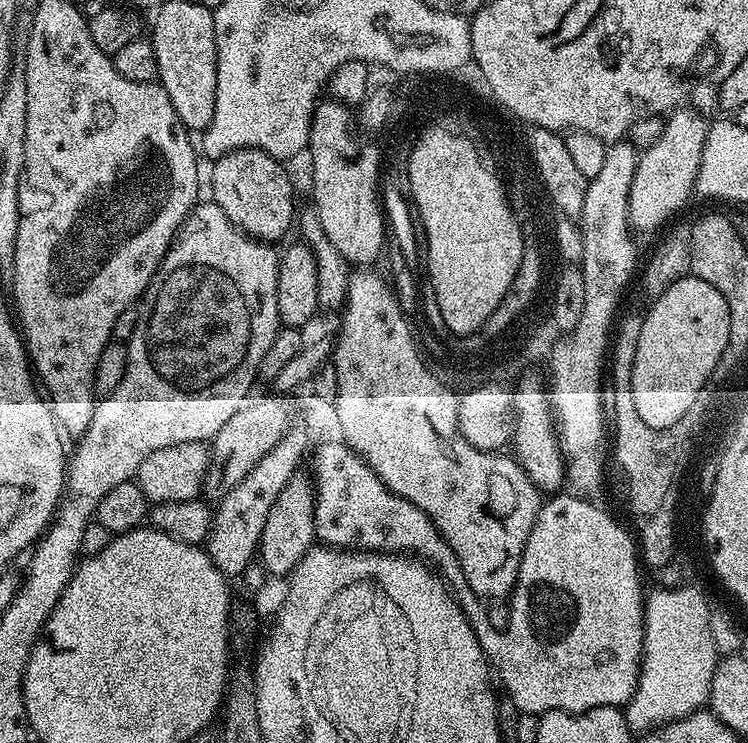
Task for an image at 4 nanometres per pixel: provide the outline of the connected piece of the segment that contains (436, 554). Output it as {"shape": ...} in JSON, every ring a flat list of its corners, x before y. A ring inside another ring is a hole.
{"shape":[[343,442,335,443,322,445,312,456,310,476,316,490,317,541,341,550,407,554,427,564,444,581,460,611,469,618,475,617,476,607,482,604,481,597,470,590,470,582,466,582,454,550,450,550,434,522,418,506,390,491,353,448]]}

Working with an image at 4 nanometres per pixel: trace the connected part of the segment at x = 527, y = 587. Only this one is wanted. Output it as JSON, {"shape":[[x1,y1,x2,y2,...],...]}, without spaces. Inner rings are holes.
{"shape":[[556,494,551,498,545,499,540,506,540,513,536,516,536,521,534,526,530,530,530,534,526,538,526,550,522,554,522,562,520,563,520,569,518,570,518,578,516,579,516,586,512,589,510,593,510,601,507,605,508,609,508,626,507,628,500,630,489,631,487,636,484,639,481,639,480,645,484,651,485,656,488,657,491,667,494,669,495,675,498,677,500,675,500,680,504,683,504,692,506,696,514,702,514,706,517,707,517,710,522,714,543,714,546,712,571,712,573,714,577,712,589,712,595,708,620,708,621,706,627,705,628,701,632,699,632,695,636,693,636,683,640,680,640,662,644,654,644,602,645,595,641,592,640,594,640,568,641,565,638,563,638,544,634,539,633,533,628,532,615,520,612,516,607,516,603,512,603,507,600,504,591,504,588,501,581,500,579,497,571,494]]}

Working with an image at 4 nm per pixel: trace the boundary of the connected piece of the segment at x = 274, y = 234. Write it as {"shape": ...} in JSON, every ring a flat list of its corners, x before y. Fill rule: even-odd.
{"shape":[[243,148,218,158,211,167,211,203,219,206,234,227,254,240,265,242,277,242,291,228,293,231,298,207,296,208,296,196,292,193,292,180,281,161,267,156,257,148]]}

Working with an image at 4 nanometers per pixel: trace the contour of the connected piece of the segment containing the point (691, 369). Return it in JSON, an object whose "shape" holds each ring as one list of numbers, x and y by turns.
{"shape":[[691,274,674,282,674,286,655,297,651,304,652,309,646,314,643,313,642,330,636,343,632,393,638,418,642,418,650,427,669,428,675,416,686,411,690,398,696,396,696,388,706,385,712,371,718,366,719,359,728,345,730,310,726,306,726,298,722,298,722,294,718,294,718,290,710,286,710,282,702,282,702,278]]}

